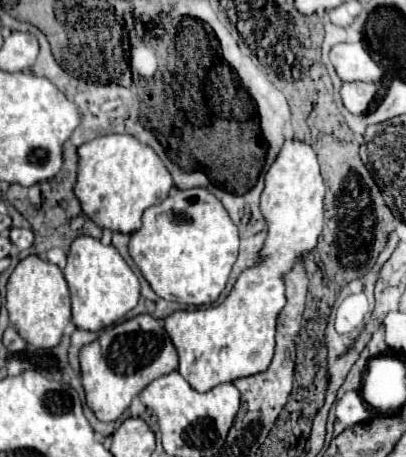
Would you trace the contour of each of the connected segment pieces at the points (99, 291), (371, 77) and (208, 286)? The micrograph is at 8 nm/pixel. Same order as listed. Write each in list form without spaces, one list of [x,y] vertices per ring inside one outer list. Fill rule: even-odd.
[[[77,237],[71,243],[71,251],[67,255],[67,267],[63,269],[63,275],[65,275],[65,279],[69,283],[69,291],[71,291],[71,323],[77,329],[101,331],[109,325],[115,325],[139,301],[139,279],[137,279],[137,275],[131,271],[131,267],[125,263],[125,259],[119,255],[119,251],[113,245],[103,245],[99,239]]]
[[[339,43],[329,51],[329,59],[341,81],[379,81],[384,74],[361,43]]]
[[[173,187],[161,205],[149,207],[143,213],[141,229],[131,235],[129,255],[143,273],[143,277],[149,281],[151,289],[161,299],[189,305],[209,305],[217,301],[217,297],[227,285],[231,267],[237,261],[237,247],[239,247],[237,227],[215,195],[211,195],[207,189],[181,191]]]

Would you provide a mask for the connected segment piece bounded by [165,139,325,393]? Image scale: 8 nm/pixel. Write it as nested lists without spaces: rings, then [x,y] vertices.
[[[287,139],[277,161],[271,165],[271,169],[265,175],[265,189],[261,193],[261,213],[267,221],[269,235],[259,251],[259,259],[255,261],[255,265],[247,267],[241,273],[233,291],[219,307],[209,307],[199,311],[175,311],[165,319],[165,331],[169,333],[179,353],[177,371],[195,391],[205,393],[221,383],[231,383],[241,377],[263,373],[269,367],[275,349],[275,319],[287,301],[283,277],[293,269],[293,265],[299,259],[303,259],[307,253],[311,253],[317,247],[317,239],[323,229],[323,197],[325,197],[325,185],[319,173],[315,151],[311,149],[311,145],[303,141]]]

